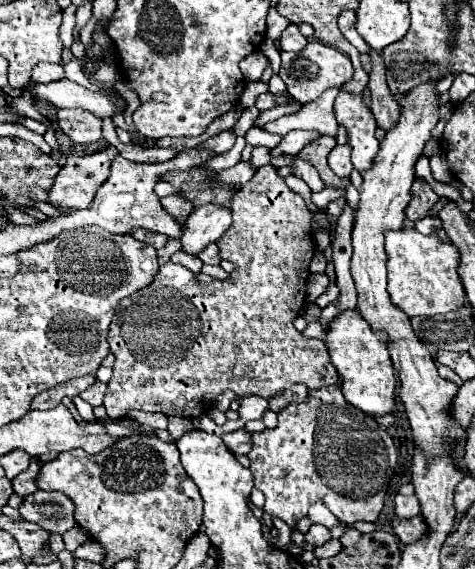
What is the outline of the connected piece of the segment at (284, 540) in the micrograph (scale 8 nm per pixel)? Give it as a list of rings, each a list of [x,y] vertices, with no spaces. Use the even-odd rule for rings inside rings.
[[[276,517],[272,519],[272,523],[274,523],[274,527],[278,529],[276,547],[283,551],[288,551],[290,544],[293,542],[291,539],[292,529],[290,529],[286,523],[282,523],[280,519],[276,519]]]

